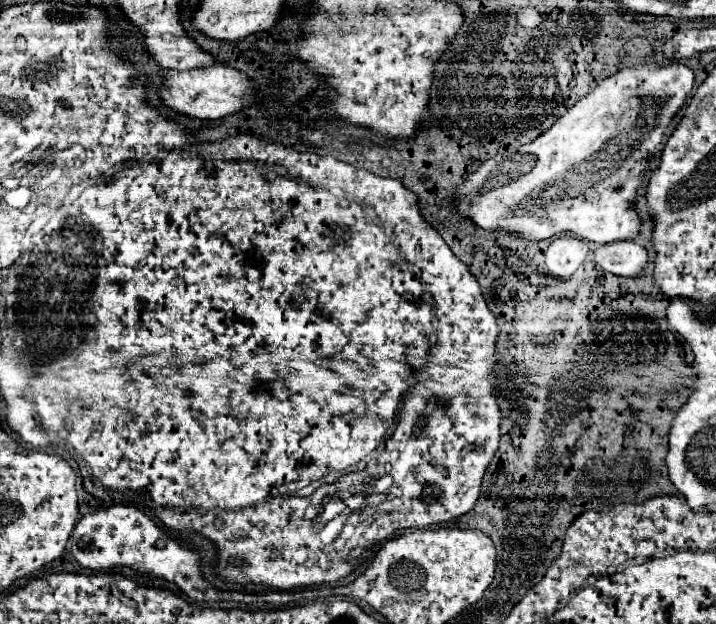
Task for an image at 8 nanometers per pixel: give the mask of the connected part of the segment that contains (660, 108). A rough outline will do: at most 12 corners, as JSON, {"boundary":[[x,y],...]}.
{"boundary":[[693,69],[603,79],[455,189],[529,241],[635,239]]}

